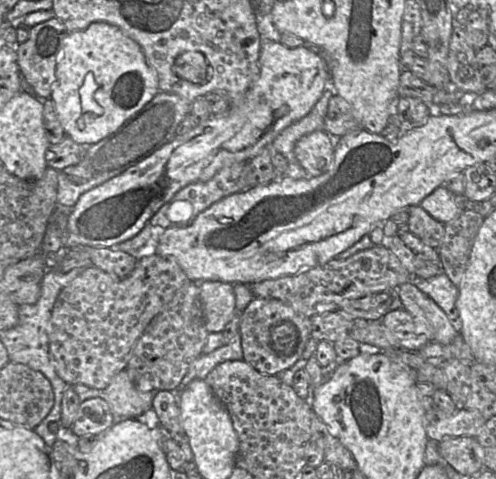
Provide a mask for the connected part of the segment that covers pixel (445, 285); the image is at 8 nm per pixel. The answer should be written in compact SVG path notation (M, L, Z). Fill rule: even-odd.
M440 273L429 279L412 276L409 283L427 294L444 311L458 333L460 332L461 318L456 308L458 288L445 273Z

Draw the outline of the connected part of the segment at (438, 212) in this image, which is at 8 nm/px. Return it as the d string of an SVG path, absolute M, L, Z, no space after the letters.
M441 185L426 196L419 205L435 220L445 224L462 213L463 199L458 198Z

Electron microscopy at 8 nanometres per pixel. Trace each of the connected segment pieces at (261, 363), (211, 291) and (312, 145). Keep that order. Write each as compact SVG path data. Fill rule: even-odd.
M254 298L241 314L239 333L243 360L266 375L276 375L301 359L311 338L311 321L278 299Z
M220 281L197 284L208 333L223 332L236 312L234 285Z
M323 130L302 136L294 147L298 164L312 177L322 175L333 162L337 138Z

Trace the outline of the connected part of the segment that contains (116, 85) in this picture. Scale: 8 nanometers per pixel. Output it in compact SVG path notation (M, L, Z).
M93 22L84 30L70 32L64 39L50 99L55 104L66 136L80 145L91 146L128 123L158 91L156 75L141 47L118 27L105 22Z

